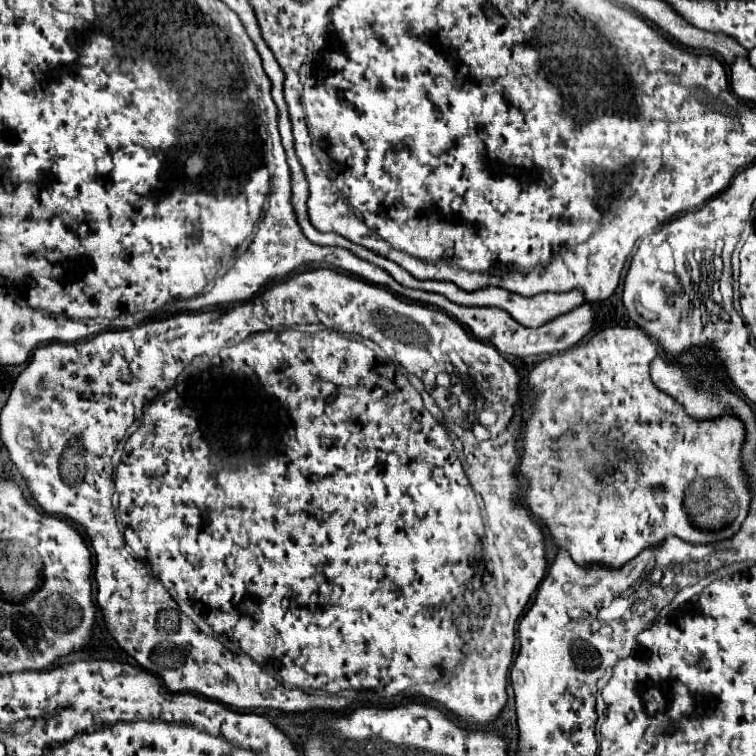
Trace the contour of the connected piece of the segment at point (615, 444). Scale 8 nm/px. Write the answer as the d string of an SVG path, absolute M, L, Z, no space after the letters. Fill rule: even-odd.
M611 327L611 329L599 331L591 341L587 341L579 347L573 347L565 353L543 359L541 363L537 363L531 369L531 373L527 377L531 397L535 401L529 403L531 415L527 417L523 431L521 431L523 453L518 471L519 475L527 480L527 489L522 493L520 503L525 505L547 527L549 537L551 537L553 545L557 547L557 551L571 553L571 557L577 559L575 563L579 563L581 567L587 567L587 565L605 565L611 569L623 567L635 555L639 555L639 551L655 549L671 535L679 537L691 545L707 545L707 543L725 541L725 539L731 539L741 529L741 525L749 513L751 499L753 499L753 487L751 487L751 477L743 469L743 455L741 455L743 439L745 439L745 423L733 413L719 415L717 419L693 419L685 411L685 407L681 407L671 395L659 391L653 385L653 381L649 377L649 365L657 357L657 353L659 353L657 341L651 339L647 333L643 333L639 327ZM537 381L549 381L549 385L537 383ZM527 493L535 495L535 499L527 499L525 497ZM533 505L537 505L537 513L531 509Z

